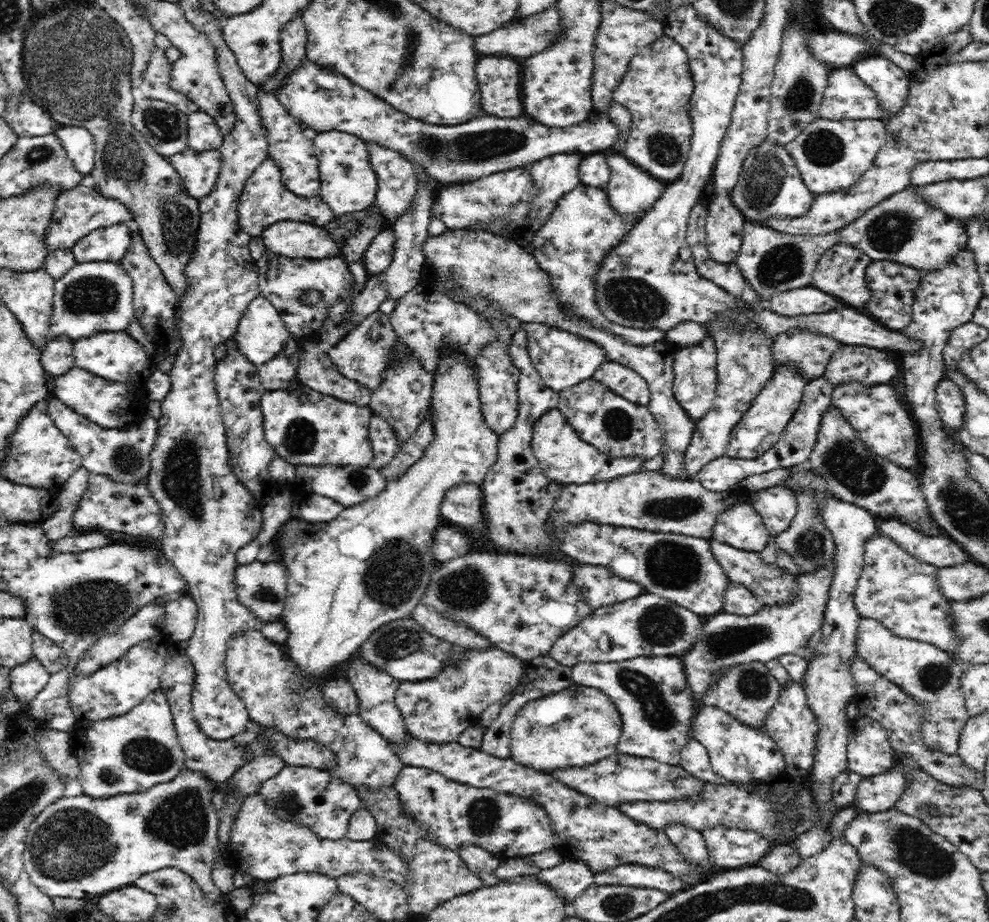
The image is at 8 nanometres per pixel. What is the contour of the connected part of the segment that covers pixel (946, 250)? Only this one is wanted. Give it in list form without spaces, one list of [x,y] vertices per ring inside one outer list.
[[[911,183],[906,188],[902,188],[902,190],[868,208],[864,214],[859,215],[858,218],[841,229],[841,234],[842,243],[850,243],[870,255],[874,261],[891,260],[900,262],[917,268],[922,274],[935,267],[943,266],[947,259],[954,256],[967,242],[965,221],[946,214],[946,211],[942,210],[937,202],[933,202],[933,199],[924,195],[923,187]]]

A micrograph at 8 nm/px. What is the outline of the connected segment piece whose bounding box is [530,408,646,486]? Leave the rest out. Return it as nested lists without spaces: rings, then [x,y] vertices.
[[[554,408],[544,412],[533,425],[533,436],[530,442],[532,454],[538,461],[539,472],[548,482],[562,485],[582,485],[588,482],[610,481],[616,477],[625,477],[640,472],[645,468],[646,457],[638,455],[620,456],[606,454],[594,445],[584,442],[564,414]]]

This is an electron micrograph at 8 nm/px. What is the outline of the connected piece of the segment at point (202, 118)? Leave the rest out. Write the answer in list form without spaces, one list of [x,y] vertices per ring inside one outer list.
[[[202,110],[189,114],[189,145],[198,150],[217,150],[223,140],[221,126],[214,120],[213,115]]]

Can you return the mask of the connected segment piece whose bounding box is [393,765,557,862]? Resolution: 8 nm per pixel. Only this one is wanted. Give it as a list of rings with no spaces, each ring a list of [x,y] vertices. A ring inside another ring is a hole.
[[[408,765],[398,771],[393,785],[405,805],[430,828],[430,835],[443,846],[457,850],[461,845],[476,844],[496,855],[500,862],[557,848],[556,832],[548,811],[525,795],[470,786],[433,770]]]

